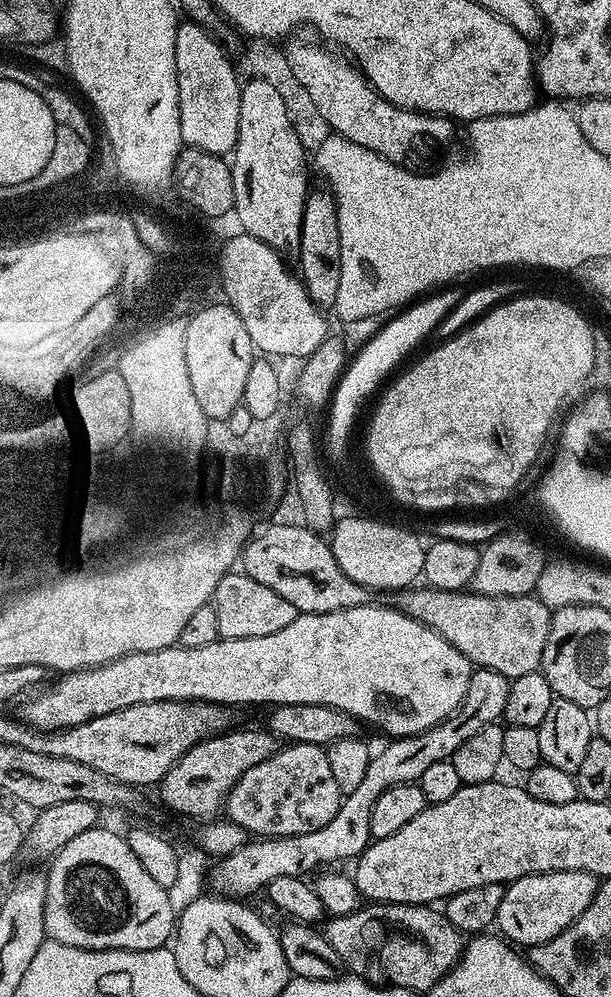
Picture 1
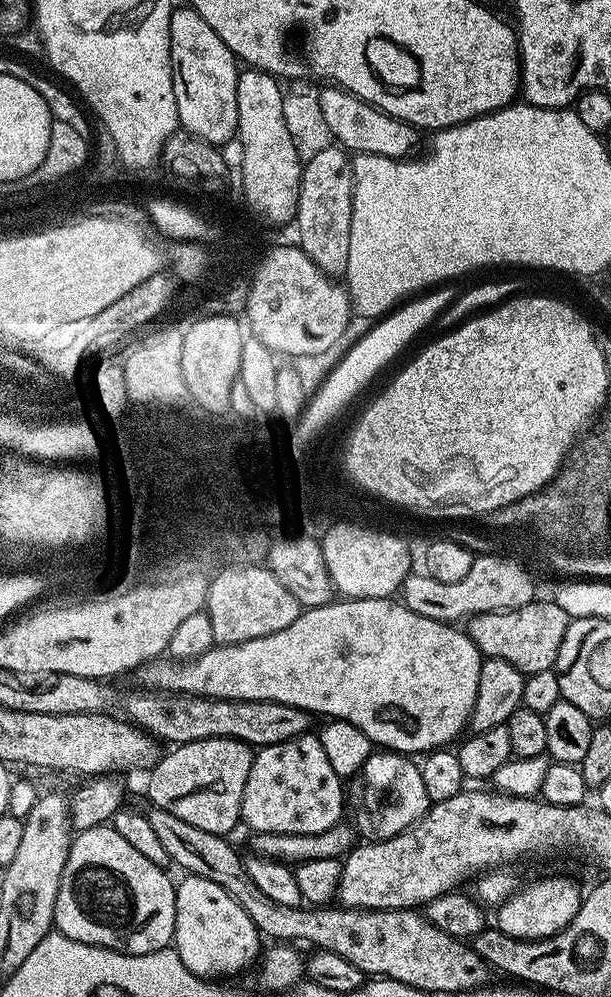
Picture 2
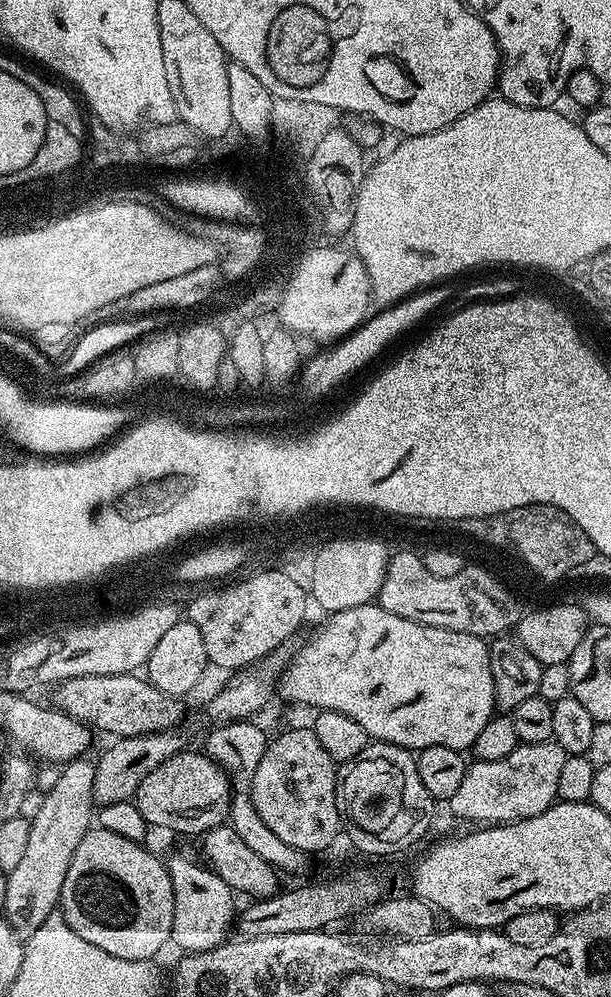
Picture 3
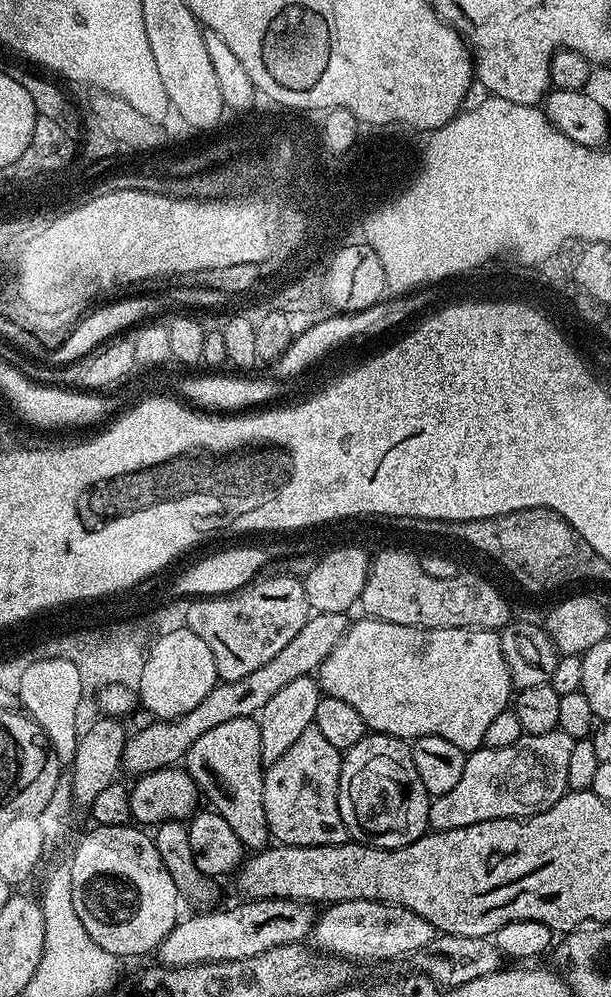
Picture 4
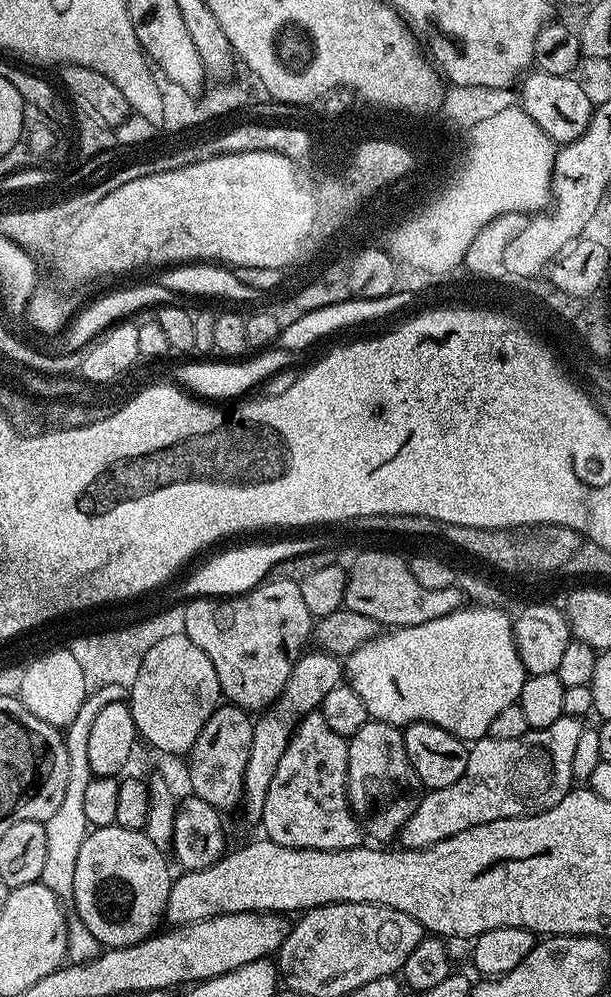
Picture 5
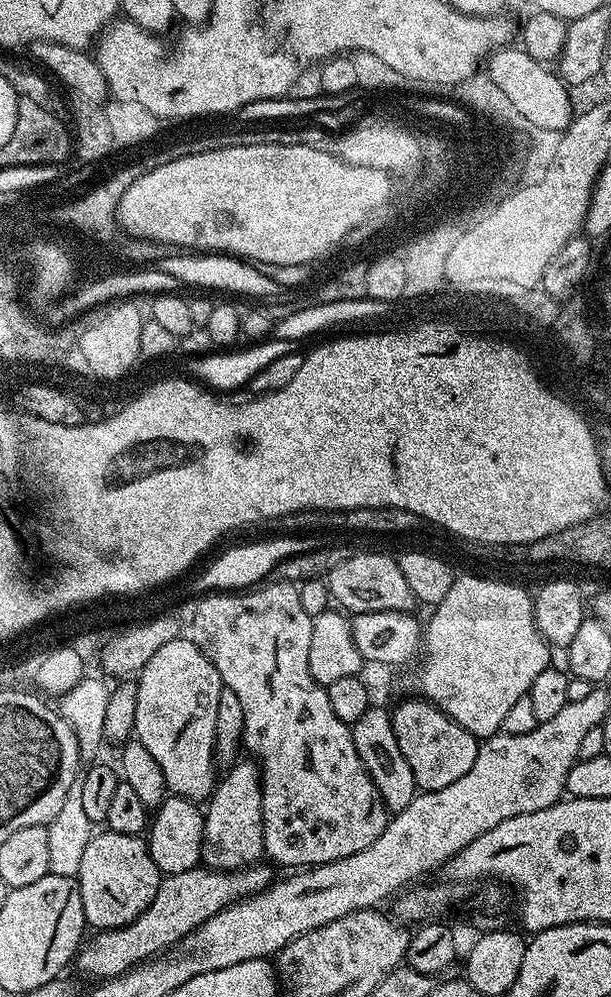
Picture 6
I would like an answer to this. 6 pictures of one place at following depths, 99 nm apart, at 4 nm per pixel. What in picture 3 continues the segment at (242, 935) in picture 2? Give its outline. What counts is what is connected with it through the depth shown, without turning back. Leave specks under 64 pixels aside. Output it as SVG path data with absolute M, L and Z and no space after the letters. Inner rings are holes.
M184 856L178 857L177 860L171 861L169 859L166 864L172 879L172 889L174 890L172 940L178 947L184 948L180 950L183 950L185 953L214 950L218 945L225 943L229 939L228 931L230 933L233 931L234 917L238 912L238 907L236 908L235 902L232 901L234 899L232 887L226 882L222 882L222 878L218 878L218 874L214 874L211 868L203 863L200 864L195 864L194 861L187 860Z

